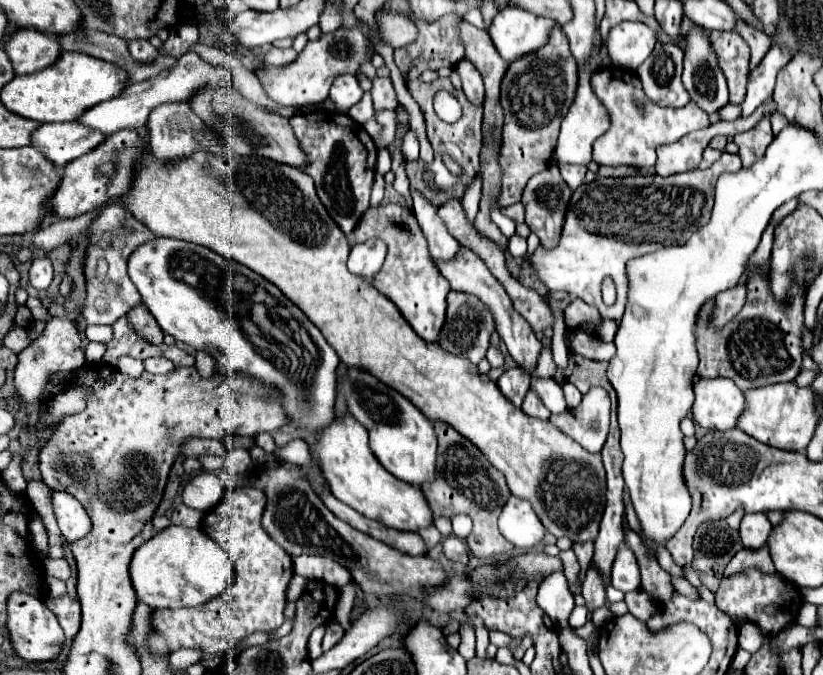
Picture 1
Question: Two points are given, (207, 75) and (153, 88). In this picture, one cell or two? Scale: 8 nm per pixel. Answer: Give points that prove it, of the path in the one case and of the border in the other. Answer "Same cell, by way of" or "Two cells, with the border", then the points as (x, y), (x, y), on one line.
Same cell, by way of (180, 82)

